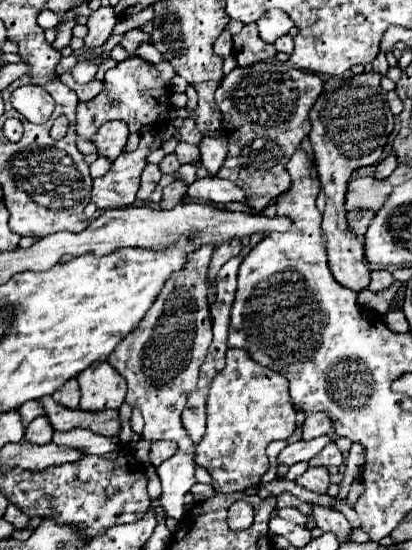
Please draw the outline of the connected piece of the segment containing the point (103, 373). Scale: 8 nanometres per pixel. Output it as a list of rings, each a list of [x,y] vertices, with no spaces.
[[[95,362],[77,374],[81,388],[81,410],[117,410],[125,402],[127,384],[107,362]]]

